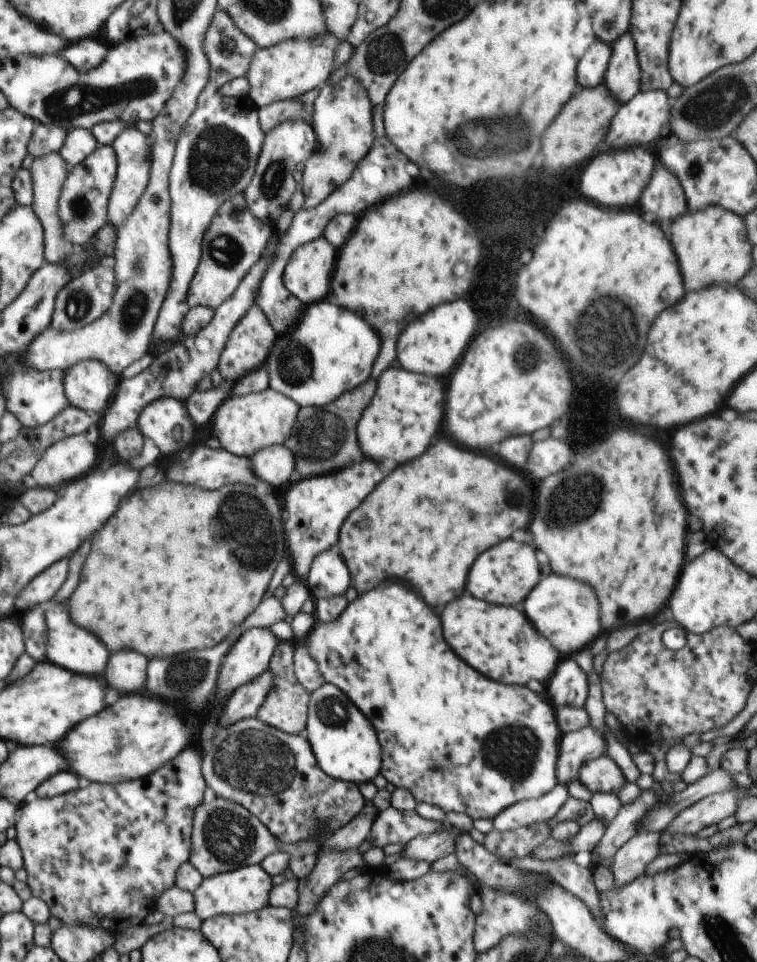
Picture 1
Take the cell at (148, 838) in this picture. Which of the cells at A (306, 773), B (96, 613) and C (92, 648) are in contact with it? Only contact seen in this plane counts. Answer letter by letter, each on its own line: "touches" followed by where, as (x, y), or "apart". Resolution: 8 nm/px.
A: touches (201, 768)
B: apart
C: apart

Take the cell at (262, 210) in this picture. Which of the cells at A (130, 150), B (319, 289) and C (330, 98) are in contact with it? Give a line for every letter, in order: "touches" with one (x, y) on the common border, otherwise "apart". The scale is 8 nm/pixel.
A: apart
B: apart
C: touches (314, 134)

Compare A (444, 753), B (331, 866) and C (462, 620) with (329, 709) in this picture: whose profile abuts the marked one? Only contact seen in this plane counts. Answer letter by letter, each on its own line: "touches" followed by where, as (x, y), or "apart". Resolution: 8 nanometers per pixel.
A: touches (364, 716)
B: apart
C: apart

